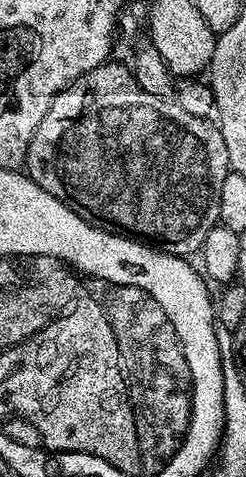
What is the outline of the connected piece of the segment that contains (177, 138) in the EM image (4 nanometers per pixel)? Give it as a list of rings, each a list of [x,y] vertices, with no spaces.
[[[105,61],[99,67],[90,69],[85,75],[80,75],[74,83],[69,83],[63,91],[56,94],[56,99],[50,105],[46,117],[42,117],[42,125],[32,134],[28,141],[28,153],[26,156],[26,174],[28,178],[39,183],[46,193],[50,193],[58,201],[62,201],[82,221],[86,221],[92,227],[108,231],[111,235],[126,235],[137,243],[147,243],[149,247],[164,251],[168,255],[188,257],[199,252],[204,244],[206,233],[218,223],[218,204],[220,190],[230,174],[230,164],[226,153],[226,141],[222,141],[222,133],[215,122],[194,117],[194,113],[186,113],[182,105],[178,105],[175,98],[146,93],[138,85],[138,81],[132,75],[127,66],[120,63]]]

